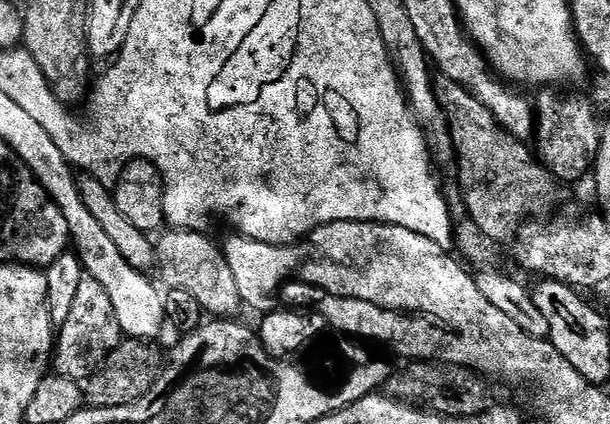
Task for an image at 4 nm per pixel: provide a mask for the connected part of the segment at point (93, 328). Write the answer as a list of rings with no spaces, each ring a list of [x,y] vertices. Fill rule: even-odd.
[[[85,276],[78,284],[78,293],[74,296],[74,304],[70,304],[70,316],[58,327],[58,337],[54,342],[55,373],[75,382],[83,383],[92,377],[99,368],[118,348],[122,341],[118,316],[114,316],[114,303],[106,288],[98,284],[98,280]]]

